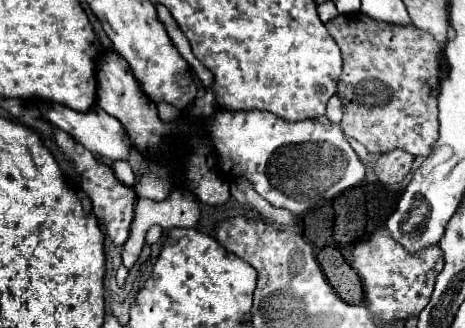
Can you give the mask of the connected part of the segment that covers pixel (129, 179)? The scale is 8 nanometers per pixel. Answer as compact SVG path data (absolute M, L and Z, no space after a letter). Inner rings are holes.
M117 161L113 165L116 178L124 185L132 187L135 183L134 173L126 161Z

